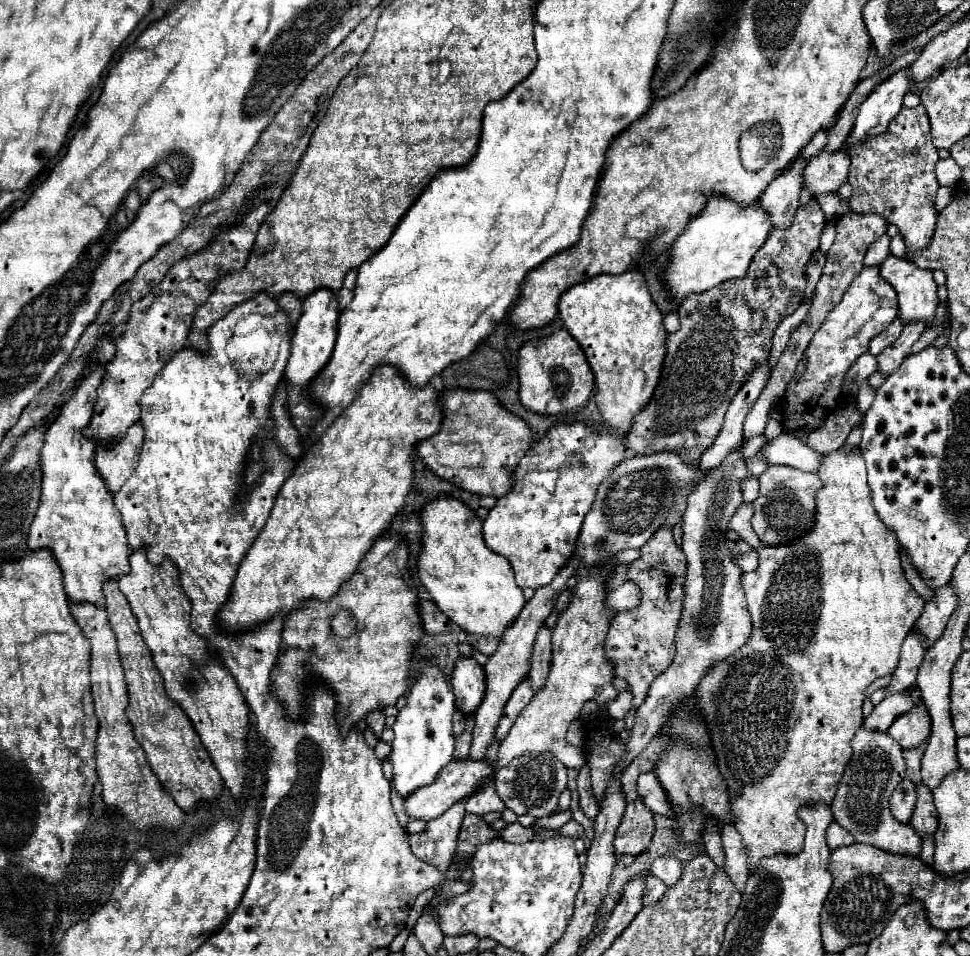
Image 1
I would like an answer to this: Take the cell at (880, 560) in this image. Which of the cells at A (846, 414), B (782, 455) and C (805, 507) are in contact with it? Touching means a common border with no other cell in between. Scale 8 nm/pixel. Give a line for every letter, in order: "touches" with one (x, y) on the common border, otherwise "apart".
A: touches (833, 450)
B: touches (821, 462)
C: touches (814, 517)

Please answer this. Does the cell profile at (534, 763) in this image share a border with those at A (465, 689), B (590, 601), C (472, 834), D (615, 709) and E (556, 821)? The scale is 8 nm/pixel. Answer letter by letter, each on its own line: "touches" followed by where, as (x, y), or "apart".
A: apart
B: touches (536, 754)
C: apart
D: apart
E: touches (545, 816)

